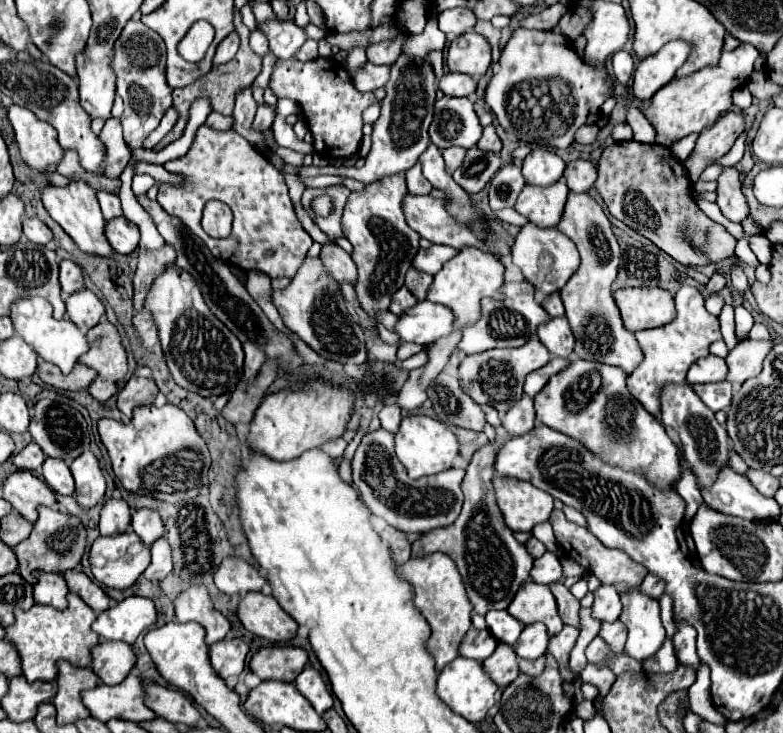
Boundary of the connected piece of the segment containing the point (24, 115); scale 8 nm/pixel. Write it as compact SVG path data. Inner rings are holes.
M13 105L7 109L9 121L15 129L15 139L23 161L41 173L55 173L63 159L63 147L57 141L57 131L45 121L37 119L29 109Z

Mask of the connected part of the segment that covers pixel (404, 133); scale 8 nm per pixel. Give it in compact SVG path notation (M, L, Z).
M401 55L389 71L389 81L385 83L385 99L381 99L381 115L373 125L371 135L371 151L367 161L361 168L327 165L325 167L302 166L299 171L301 178L315 177L318 175L340 175L353 177L363 181L365 185L401 173L419 159L419 155L429 147L429 125L433 119L433 103L435 103L435 73L427 59L415 59L409 55Z

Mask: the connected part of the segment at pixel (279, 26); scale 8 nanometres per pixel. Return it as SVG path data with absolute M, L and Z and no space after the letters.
M265 21L257 23L257 29L265 33L271 53L279 59L291 59L293 53L307 41L303 29L297 27L295 23Z

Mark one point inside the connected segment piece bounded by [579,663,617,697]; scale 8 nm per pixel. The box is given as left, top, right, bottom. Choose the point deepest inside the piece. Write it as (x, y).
(601, 676)

